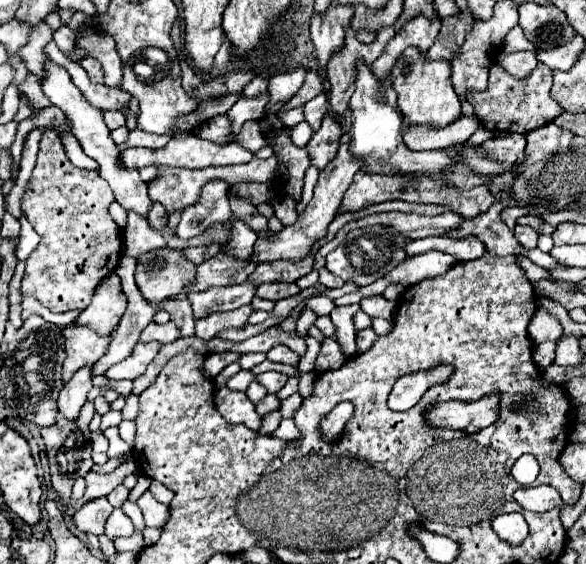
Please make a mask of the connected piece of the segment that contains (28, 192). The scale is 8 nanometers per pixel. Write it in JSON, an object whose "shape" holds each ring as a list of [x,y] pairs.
{"shape":[[[45,130],[41,138],[41,148],[37,156],[37,164],[33,170],[33,176],[23,192],[21,198],[21,210],[29,218],[35,232],[41,236],[41,242],[37,250],[25,260],[25,276],[21,280],[21,292],[23,296],[37,298],[43,306],[47,306],[51,312],[67,312],[75,308],[87,308],[97,284],[107,278],[115,268],[123,252],[123,236],[119,232],[119,226],[109,216],[107,208],[115,202],[113,190],[109,184],[91,170],[77,168],[69,162],[65,156],[65,148],[59,140],[57,130]]]}

